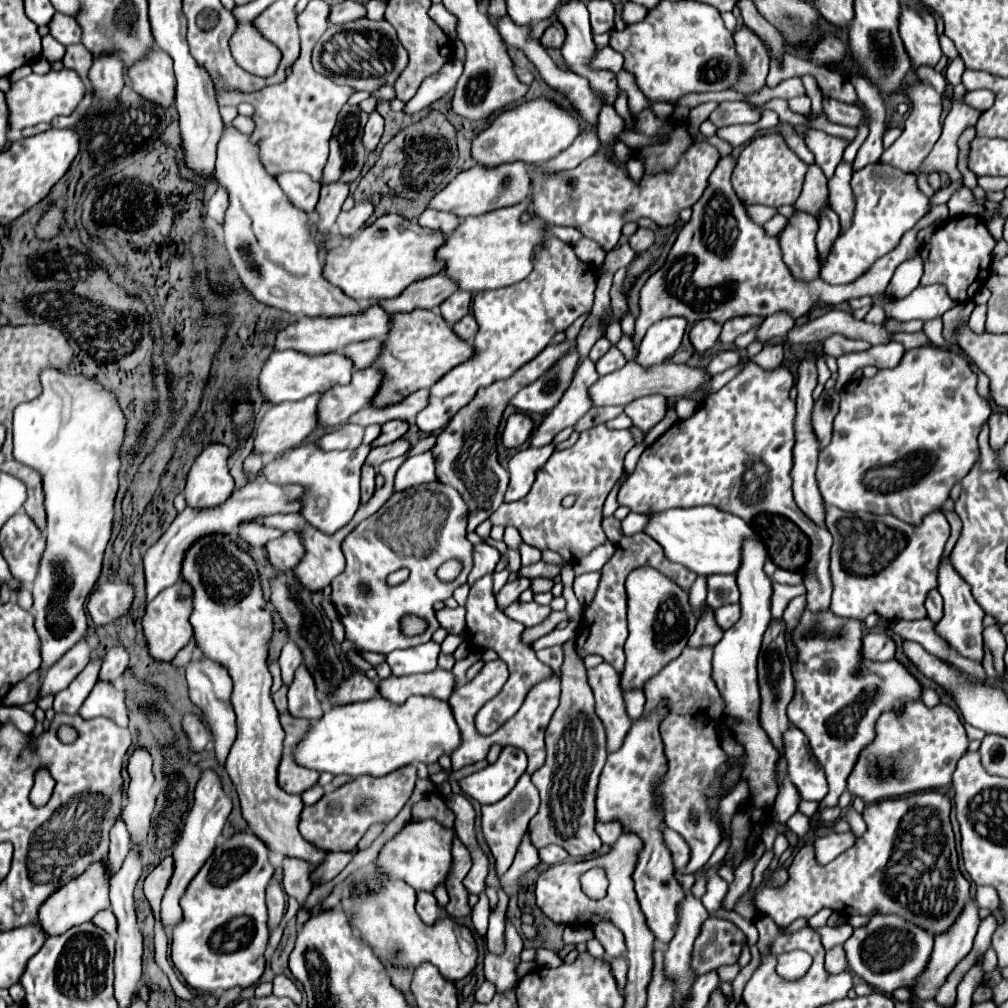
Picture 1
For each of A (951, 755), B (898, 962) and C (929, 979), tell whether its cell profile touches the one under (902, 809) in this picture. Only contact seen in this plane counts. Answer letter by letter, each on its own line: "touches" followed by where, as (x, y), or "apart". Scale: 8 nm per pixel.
A: touches (904, 795)
B: touches (907, 921)
C: touches (955, 920)

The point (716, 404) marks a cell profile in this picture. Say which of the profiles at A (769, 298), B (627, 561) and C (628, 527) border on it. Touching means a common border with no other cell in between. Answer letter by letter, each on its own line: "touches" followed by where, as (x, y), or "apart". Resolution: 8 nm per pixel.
A: apart
B: apart
C: touches (639, 513)

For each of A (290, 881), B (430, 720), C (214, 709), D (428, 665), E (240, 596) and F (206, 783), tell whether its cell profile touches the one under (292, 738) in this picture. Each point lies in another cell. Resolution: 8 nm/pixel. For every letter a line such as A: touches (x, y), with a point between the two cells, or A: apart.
A: apart
B: touches (304, 737)
C: apart
D: apart
E: touches (283, 731)
F: apart

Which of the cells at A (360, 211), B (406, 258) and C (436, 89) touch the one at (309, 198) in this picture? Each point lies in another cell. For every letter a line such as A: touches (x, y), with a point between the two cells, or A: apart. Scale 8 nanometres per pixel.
A: apart
B: apart
C: apart

